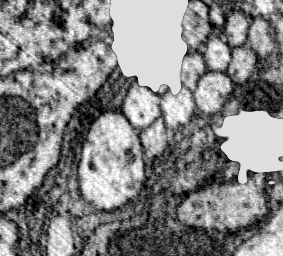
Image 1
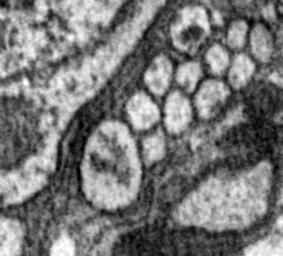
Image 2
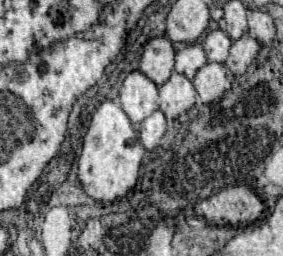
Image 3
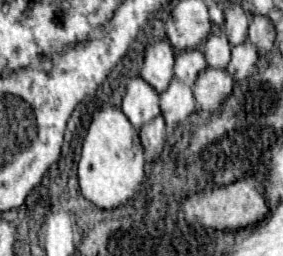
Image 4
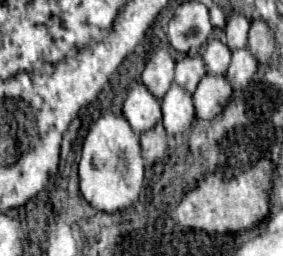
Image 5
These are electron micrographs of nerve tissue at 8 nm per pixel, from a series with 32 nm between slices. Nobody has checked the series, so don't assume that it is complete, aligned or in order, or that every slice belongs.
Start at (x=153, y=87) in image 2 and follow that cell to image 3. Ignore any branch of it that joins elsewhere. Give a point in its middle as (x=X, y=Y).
(x=158, y=58)

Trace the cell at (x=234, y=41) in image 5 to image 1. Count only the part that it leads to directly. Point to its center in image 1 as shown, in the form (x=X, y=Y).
(x=237, y=22)

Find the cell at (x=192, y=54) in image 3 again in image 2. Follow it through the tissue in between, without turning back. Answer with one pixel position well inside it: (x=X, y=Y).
(x=189, y=75)

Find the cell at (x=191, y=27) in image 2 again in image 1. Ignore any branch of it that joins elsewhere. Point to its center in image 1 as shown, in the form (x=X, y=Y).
(x=189, y=27)

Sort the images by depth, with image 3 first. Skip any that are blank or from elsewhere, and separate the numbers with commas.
3, 4, 1, 5, 2

